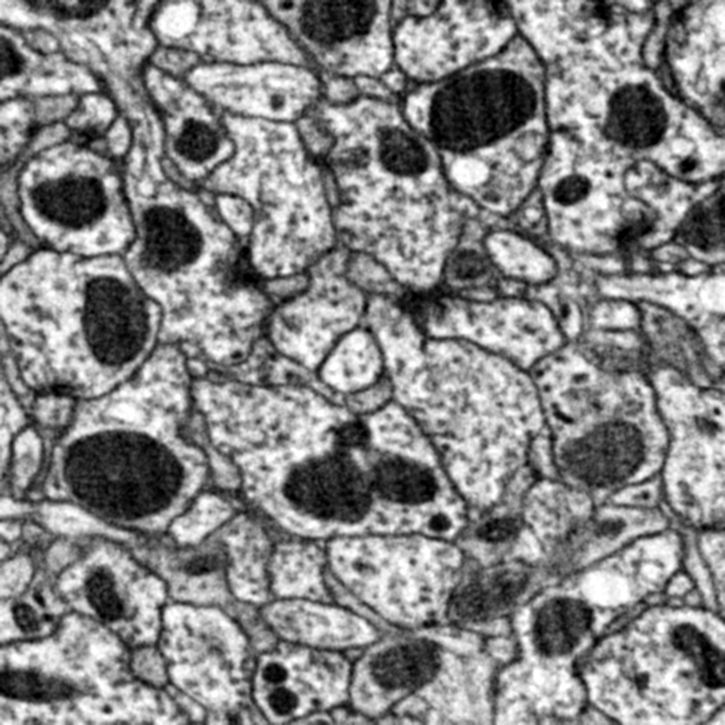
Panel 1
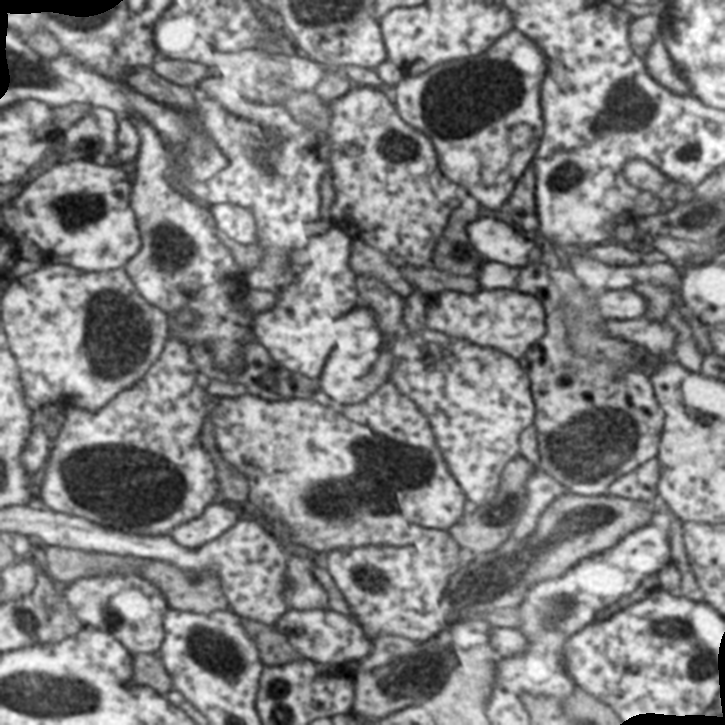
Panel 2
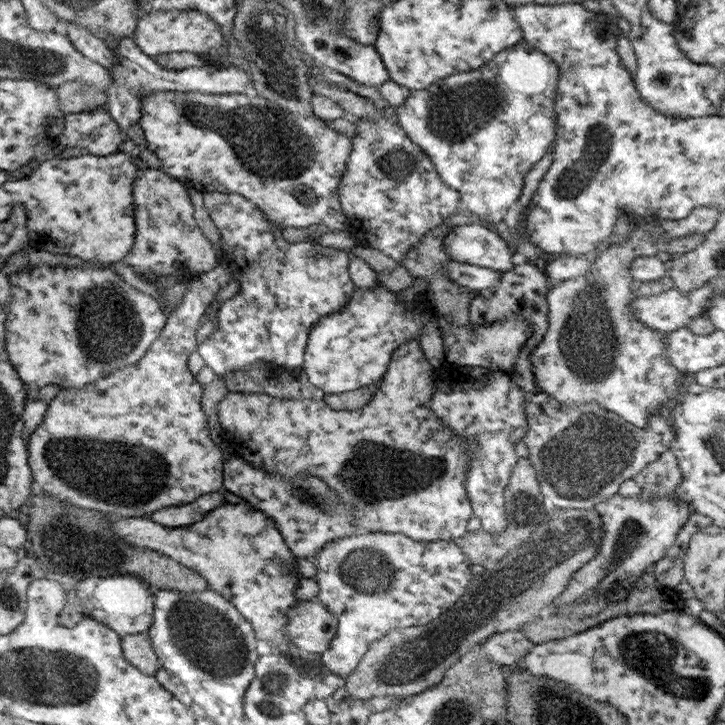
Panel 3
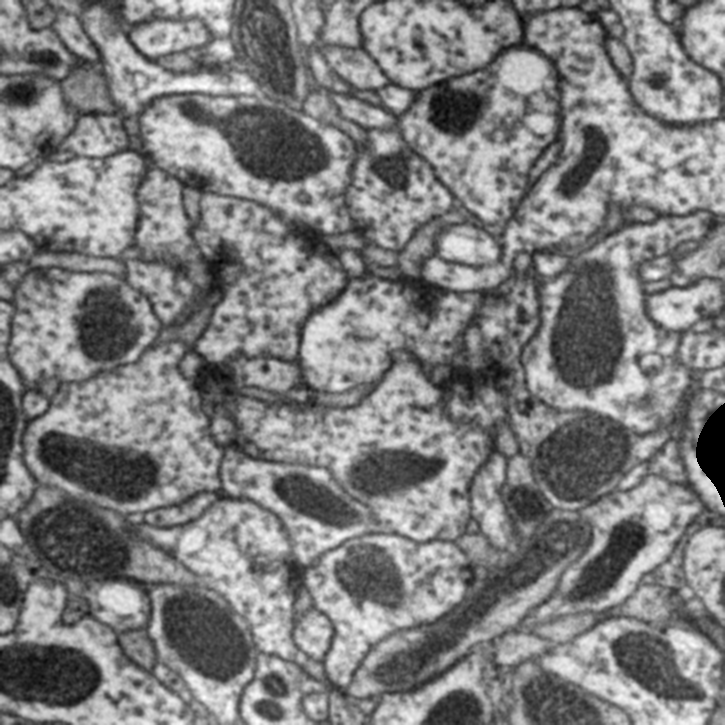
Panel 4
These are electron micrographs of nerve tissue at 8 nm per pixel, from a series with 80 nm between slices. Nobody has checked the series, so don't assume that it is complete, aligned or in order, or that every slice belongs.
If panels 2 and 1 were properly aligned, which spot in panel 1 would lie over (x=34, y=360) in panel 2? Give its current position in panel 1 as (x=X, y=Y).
(x=29, y=349)

